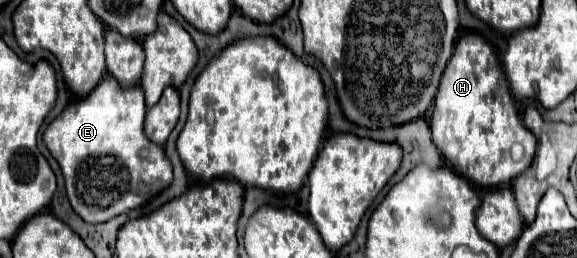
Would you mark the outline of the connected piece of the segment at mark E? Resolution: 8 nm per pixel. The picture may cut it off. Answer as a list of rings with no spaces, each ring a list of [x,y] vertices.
[[[106,75],[92,89],[90,95],[70,103],[46,129],[44,143],[50,149],[50,153],[58,159],[58,163],[62,167],[70,205],[74,207],[74,211],[84,221],[88,221],[88,223],[108,221],[114,215],[120,215],[124,211],[130,211],[130,209],[142,205],[152,195],[160,193],[164,187],[170,185],[172,165],[164,155],[164,147],[152,143],[144,135],[144,129],[142,129],[144,117],[146,117],[144,91],[140,87],[120,89],[116,79]]]

